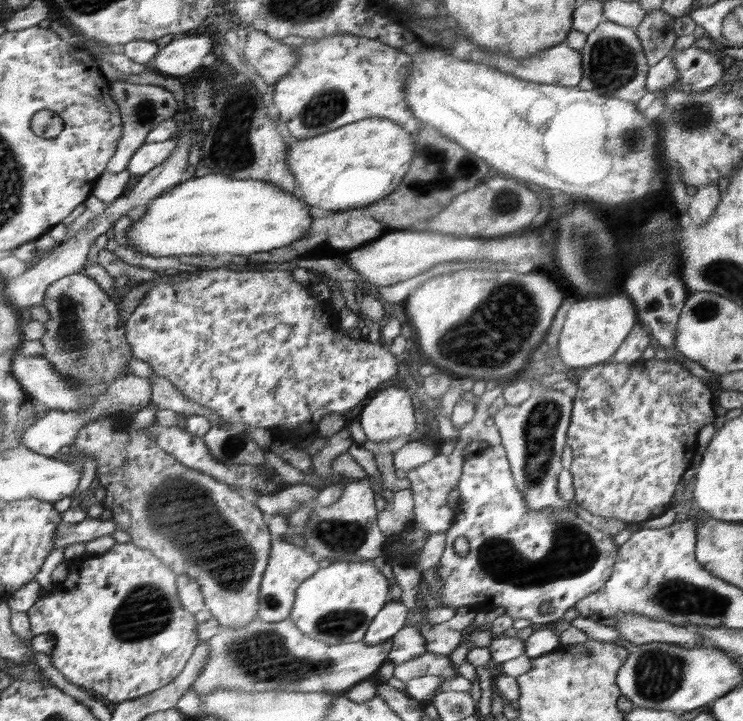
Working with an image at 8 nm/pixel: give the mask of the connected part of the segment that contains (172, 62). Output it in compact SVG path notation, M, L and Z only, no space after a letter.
M204 34L172 39L159 50L158 56L150 63L150 68L164 76L178 78L194 72L202 64L204 56L210 54L210 50L212 50L212 40Z

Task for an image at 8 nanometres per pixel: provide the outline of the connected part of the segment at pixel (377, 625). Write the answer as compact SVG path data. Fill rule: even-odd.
M399 601L384 605L383 610L380 610L371 626L368 627L362 642L367 646L376 646L392 639L404 627L409 614L406 606Z

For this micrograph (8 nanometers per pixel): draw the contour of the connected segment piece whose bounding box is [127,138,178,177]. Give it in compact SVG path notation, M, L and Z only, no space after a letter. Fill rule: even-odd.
M170 138L165 142L145 144L134 154L127 172L132 177L150 173L156 166L163 165L171 157L171 154L176 152L176 144L178 144L178 138L175 140Z

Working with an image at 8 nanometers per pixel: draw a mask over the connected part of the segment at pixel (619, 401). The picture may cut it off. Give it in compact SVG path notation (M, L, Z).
M656 357L652 359L638 359L636 362L615 362L606 361L600 365L586 367L577 381L578 391L576 392L576 414L571 414L572 430L567 431L567 445L571 448L573 459L570 465L570 472L573 476L573 486L575 501L590 514L603 516L606 519L622 520L626 524L638 524L642 520L650 520L660 516L670 498L674 496L676 486L682 478L682 474L688 470L694 448L696 448L696 430L702 430L702 426L712 423L714 420L714 410L712 410L712 390L708 388L706 380L702 382L700 377L692 376L688 370L684 370L681 364L676 364L673 360L660 361Z

